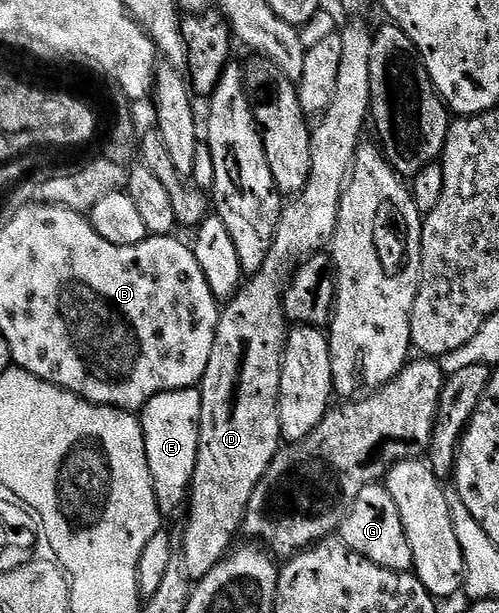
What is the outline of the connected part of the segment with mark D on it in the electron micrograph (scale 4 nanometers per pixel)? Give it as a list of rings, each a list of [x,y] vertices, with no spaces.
[[[353,19],[344,30],[340,32],[341,37],[341,60],[340,69],[337,70],[337,87],[333,91],[333,99],[329,103],[329,107],[318,118],[319,126],[314,126],[311,135],[311,174],[305,183],[305,187],[294,199],[288,200],[283,207],[283,213],[279,216],[277,223],[277,231],[271,240],[269,251],[265,255],[265,263],[261,263],[258,273],[250,274],[249,280],[240,288],[239,292],[222,306],[219,314],[219,322],[217,323],[217,335],[213,339],[213,355],[209,355],[209,367],[205,367],[205,375],[201,382],[201,417],[199,421],[200,441],[197,447],[196,469],[192,473],[192,479],[189,490],[189,507],[191,510],[187,513],[187,527],[182,530],[183,544],[181,553],[183,553],[182,568],[185,570],[188,578],[198,579],[209,575],[209,571],[213,571],[228,556],[227,548],[231,545],[231,540],[235,537],[235,532],[240,532],[243,516],[247,510],[249,499],[253,495],[253,491],[257,487],[257,483],[265,475],[265,471],[269,467],[269,463],[273,463],[273,459],[278,455],[281,448],[281,423],[279,422],[279,388],[281,387],[281,367],[283,366],[283,346],[287,344],[287,335],[289,332],[289,322],[287,316],[283,313],[283,298],[281,290],[288,284],[289,278],[299,268],[301,262],[320,252],[328,244],[333,235],[334,227],[337,225],[337,213],[339,201],[342,199],[342,193],[348,174],[351,171],[351,162],[354,159],[355,149],[361,142],[363,133],[363,120],[368,120],[371,111],[370,97],[370,81],[369,81],[369,59],[371,59],[372,41],[374,32],[371,27],[363,22],[363,19]]]

